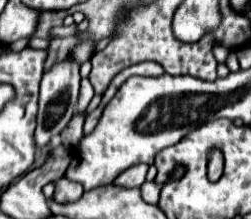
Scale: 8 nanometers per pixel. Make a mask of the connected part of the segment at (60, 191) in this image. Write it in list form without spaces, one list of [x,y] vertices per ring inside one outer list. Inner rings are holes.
[[[59,179],[59,181],[55,181],[55,201],[57,203],[69,203],[69,201],[77,201],[81,195],[83,195],[83,187],[81,185],[77,185],[77,183],[73,183],[73,181],[69,181],[69,179]]]

